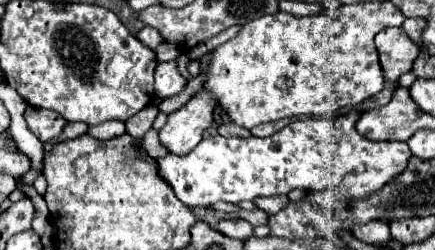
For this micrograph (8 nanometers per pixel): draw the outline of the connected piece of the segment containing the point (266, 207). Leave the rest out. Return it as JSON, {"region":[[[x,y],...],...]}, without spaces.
{"region":[[[258,197],[256,201],[252,201],[258,209],[266,211],[268,215],[274,215],[278,213],[280,209],[284,209],[284,205],[288,205],[288,197]]]}

